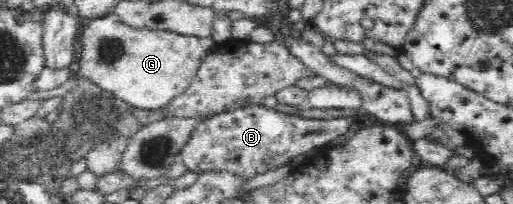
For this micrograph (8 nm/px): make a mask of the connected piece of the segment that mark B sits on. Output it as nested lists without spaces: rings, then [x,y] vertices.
[[[262,105],[246,106],[212,115],[198,123],[181,145],[177,159],[194,173],[226,172],[235,175],[235,179],[245,179],[247,182],[259,173],[289,164],[294,157],[344,136],[352,123],[353,119],[350,118],[308,119]]]

